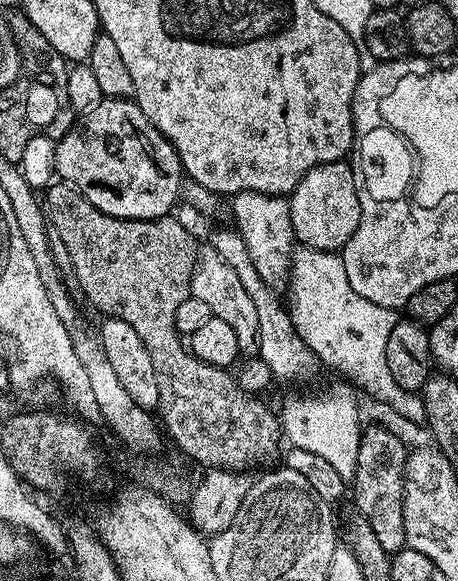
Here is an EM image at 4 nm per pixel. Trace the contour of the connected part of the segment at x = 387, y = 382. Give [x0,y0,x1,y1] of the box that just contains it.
[287,248,425,420]

